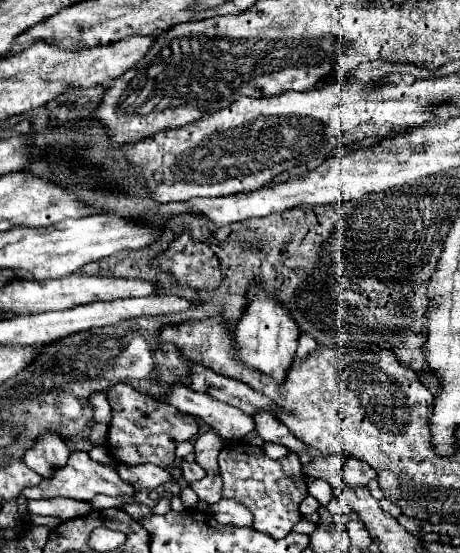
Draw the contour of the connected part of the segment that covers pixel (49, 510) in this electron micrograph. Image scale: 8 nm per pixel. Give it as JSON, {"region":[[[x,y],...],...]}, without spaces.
{"region":[[[46,498],[28,500],[28,516],[58,516],[62,520],[78,518],[88,514],[92,508],[88,502],[78,502],[72,498]]]}

